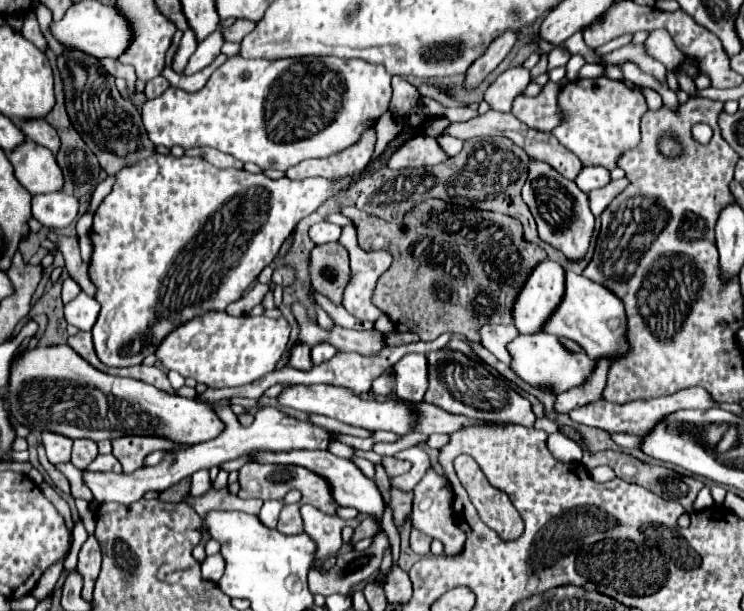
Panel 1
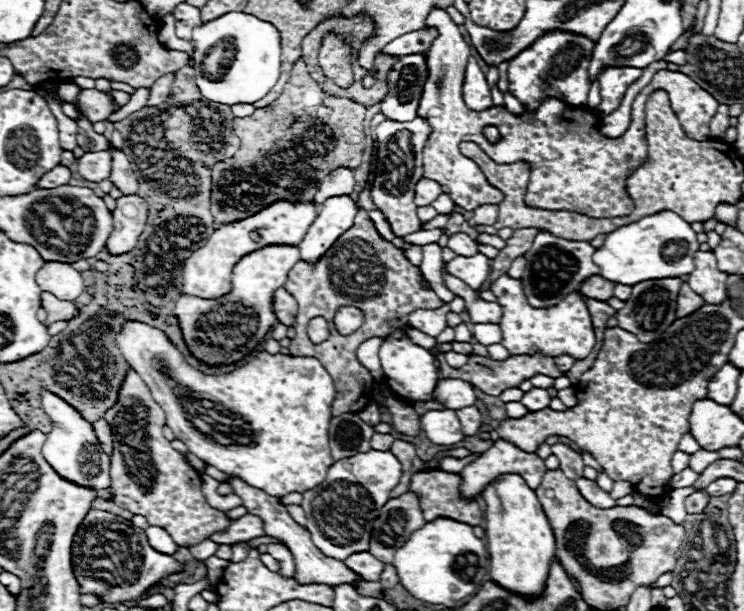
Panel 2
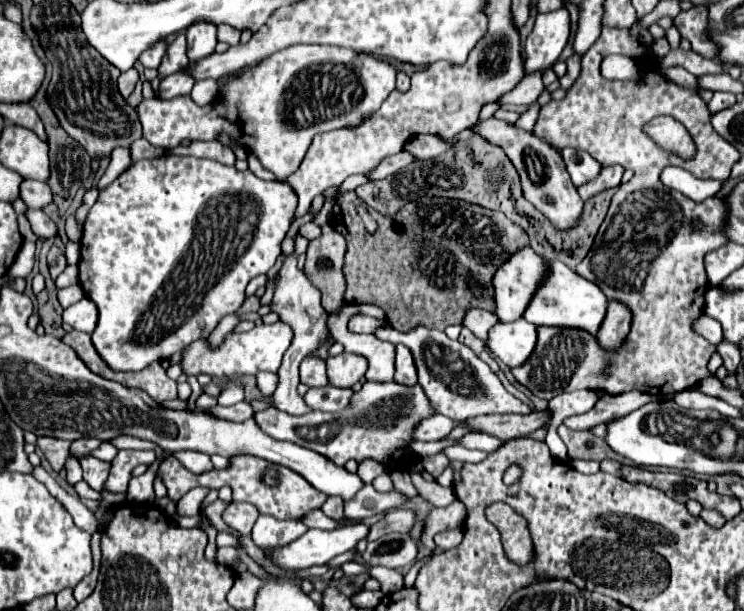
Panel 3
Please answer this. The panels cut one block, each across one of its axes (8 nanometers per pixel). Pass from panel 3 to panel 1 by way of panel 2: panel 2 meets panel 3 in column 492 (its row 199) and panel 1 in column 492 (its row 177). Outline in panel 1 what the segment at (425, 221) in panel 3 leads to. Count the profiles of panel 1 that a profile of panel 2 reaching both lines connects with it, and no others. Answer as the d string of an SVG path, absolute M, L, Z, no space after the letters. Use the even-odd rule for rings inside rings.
M430 198L430 200L414 206L410 212L404 214L402 226L392 224L392 222L386 222L386 220L380 220L380 218L374 218L374 216L366 214L366 212L362 212L362 210L358 210L358 208L344 208L342 214L348 216L348 218L352 218L352 222L356 224L358 242L392 242L390 246L398 246L398 242L406 242L406 252L404 252L404 256L390 252L392 258L394 258L394 260L392 260L392 266L386 270L386 274L382 274L382 276L378 278L378 284L376 284L372 302L392 320L392 324L394 324L394 328L396 328L398 332L414 332L414 334L420 336L420 340L434 340L434 338L442 336L444 332L448 332L448 334L458 334L462 340L480 342L480 328L482 328L484 324L512 324L512 322L514 322L514 318L512 318L512 308L514 308L514 302L516 302L522 286L526 284L530 272L532 272L542 260L548 258L546 252L544 252L540 246L530 244L528 240L524 240L524 236L522 236L522 224L520 224L518 220L514 220L514 218L510 218L510 216L506 216L506 214L498 214L498 212L484 212L484 210L460 208L460 206L442 202L442 200L432 200L432 198Z

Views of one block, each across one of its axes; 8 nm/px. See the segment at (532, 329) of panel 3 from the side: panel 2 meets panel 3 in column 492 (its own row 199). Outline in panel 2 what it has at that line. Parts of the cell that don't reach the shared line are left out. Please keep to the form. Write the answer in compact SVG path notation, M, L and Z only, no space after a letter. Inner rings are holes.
M352 196L328 198L312 222L304 240L300 242L300 258L306 262L316 262L354 222L358 208Z

